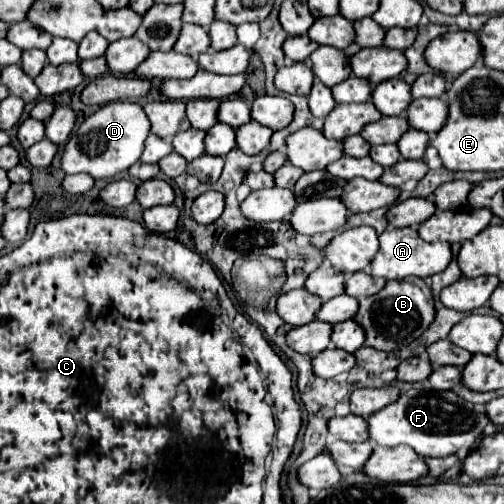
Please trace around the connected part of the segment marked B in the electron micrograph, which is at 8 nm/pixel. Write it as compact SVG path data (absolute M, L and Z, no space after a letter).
M404 278L404 282L386 282L386 286L368 298L360 298L356 318L352 318L364 328L364 338L370 348L382 352L398 352L408 346L414 338L420 338L422 332L434 320L434 298L430 286L422 278Z

